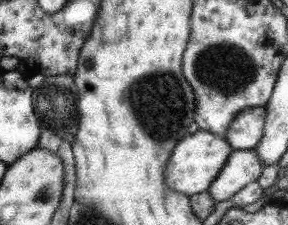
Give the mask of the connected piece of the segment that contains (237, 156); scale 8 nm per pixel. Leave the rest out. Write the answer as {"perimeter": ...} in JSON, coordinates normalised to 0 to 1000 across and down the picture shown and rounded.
{"perimeter":[[[809,667],[764,778],[729,827],[726,862],[753,893],[778,893],[819,867],[854,822],[892,809],[920,733],[889,667]]]}

